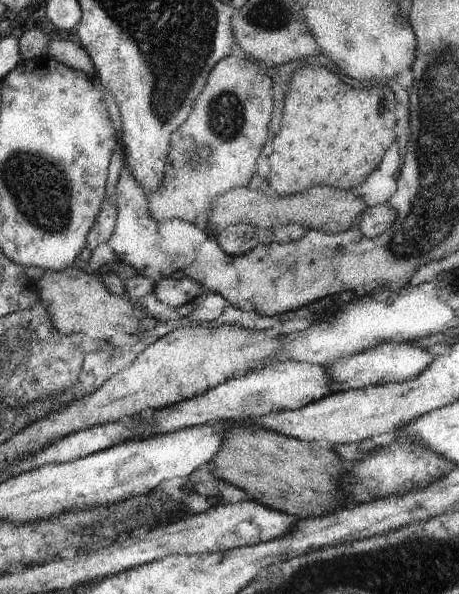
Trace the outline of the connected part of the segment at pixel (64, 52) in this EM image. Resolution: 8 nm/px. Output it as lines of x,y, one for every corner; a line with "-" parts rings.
51,39
47,55
73,69
83,71
87,77
97,75
93,60
77,43
67,41
67,39

